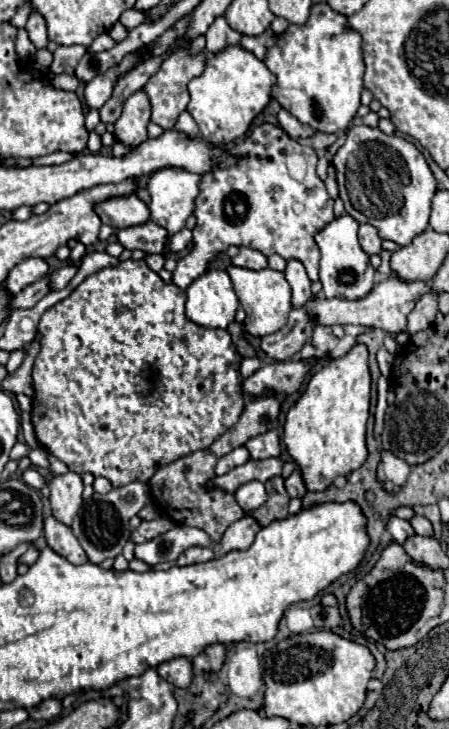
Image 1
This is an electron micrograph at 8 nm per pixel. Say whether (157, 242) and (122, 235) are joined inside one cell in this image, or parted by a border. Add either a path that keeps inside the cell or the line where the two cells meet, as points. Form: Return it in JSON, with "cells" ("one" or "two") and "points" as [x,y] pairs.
{"cells":"one","points":[[157,247],[148,248]]}

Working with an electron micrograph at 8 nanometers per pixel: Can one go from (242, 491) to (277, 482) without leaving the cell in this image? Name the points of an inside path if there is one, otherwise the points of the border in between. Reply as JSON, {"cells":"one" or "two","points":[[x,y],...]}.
{"cells":"two","points":[[250,514],[252,513],[252,511],[255,511],[257,508],[260,508],[267,501],[267,493],[264,483]]}

